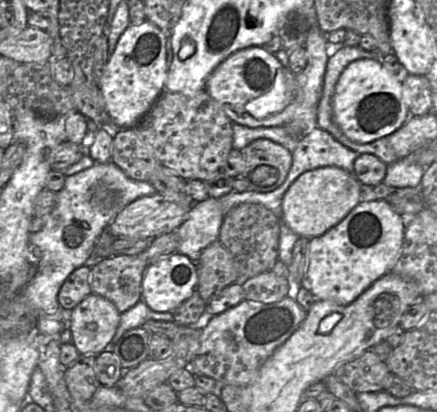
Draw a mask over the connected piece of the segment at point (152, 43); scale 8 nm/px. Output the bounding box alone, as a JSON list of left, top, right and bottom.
[99,20,167,129]

